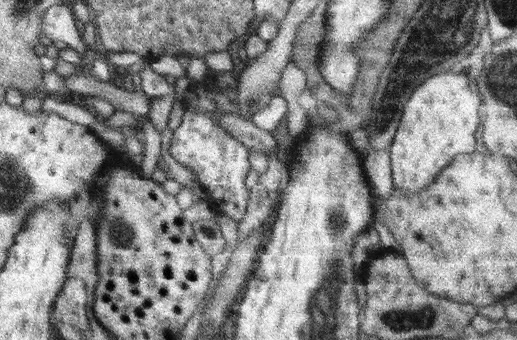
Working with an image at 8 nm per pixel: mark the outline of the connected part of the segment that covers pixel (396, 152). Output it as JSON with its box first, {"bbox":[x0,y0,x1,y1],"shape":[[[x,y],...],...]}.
{"bbox":[389,71,482,193],"shape":[[[445,71],[428,77],[422,85],[416,87],[411,99],[404,105],[403,116],[399,129],[395,133],[389,152],[392,168],[393,184],[397,189],[417,193],[428,187],[436,176],[449,164],[457,155],[476,152],[476,129],[482,122],[481,100],[474,88],[472,79],[457,71]]]}

